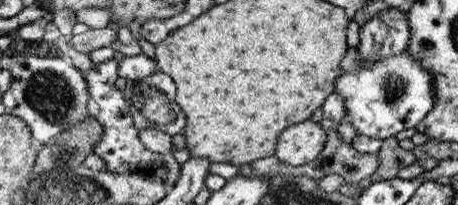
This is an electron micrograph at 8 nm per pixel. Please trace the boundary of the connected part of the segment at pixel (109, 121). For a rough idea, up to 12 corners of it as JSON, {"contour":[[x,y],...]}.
{"contour":[[114,58],[85,73],[98,104],[102,141],[94,154],[109,172],[171,188],[181,165],[140,142],[129,105],[115,87]]}

